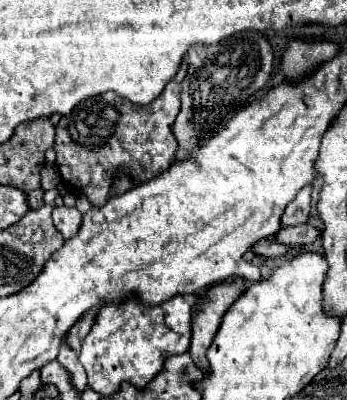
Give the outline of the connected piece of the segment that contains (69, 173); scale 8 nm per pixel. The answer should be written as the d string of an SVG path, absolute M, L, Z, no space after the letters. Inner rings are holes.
M184 59L176 77L156 97L148 109L122 101L116 93L102 93L78 103L70 115L64 115L56 125L56 165L64 183L72 191L84 193L96 207L108 201L116 169L124 169L134 183L144 183L164 173L174 157L178 143L170 131L180 111L180 83L186 77L188 61Z

